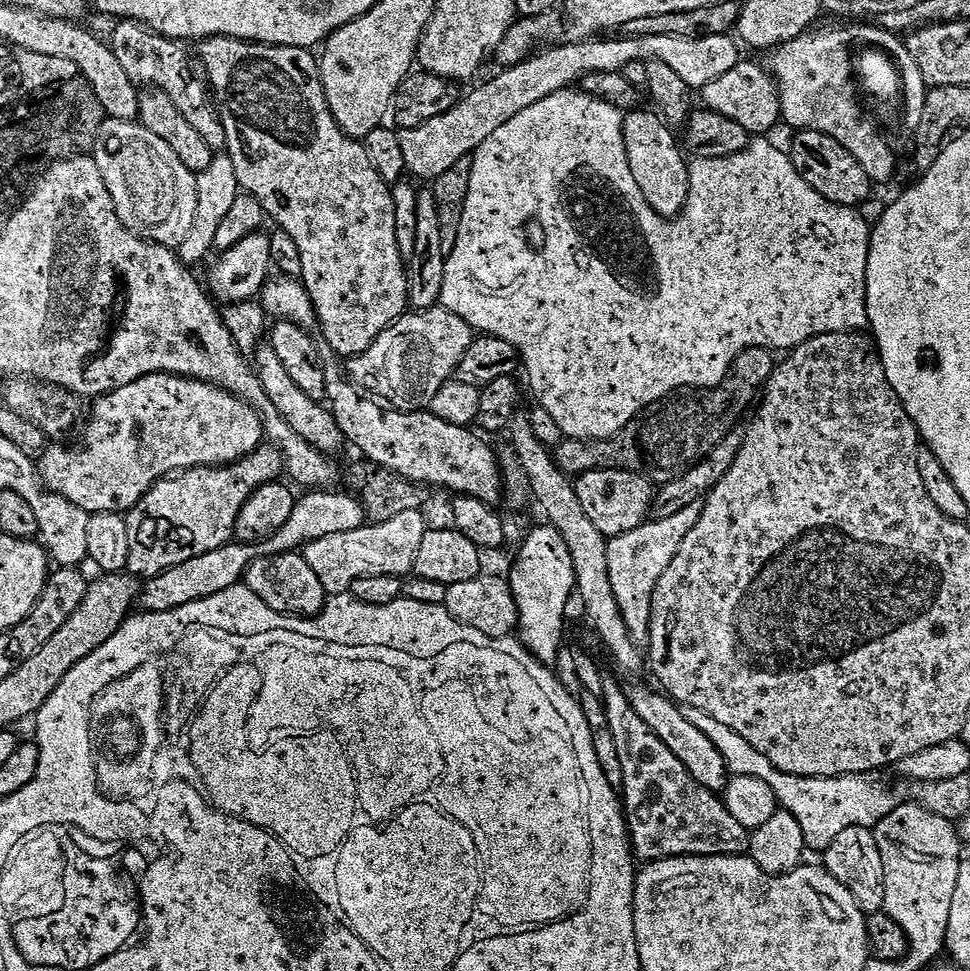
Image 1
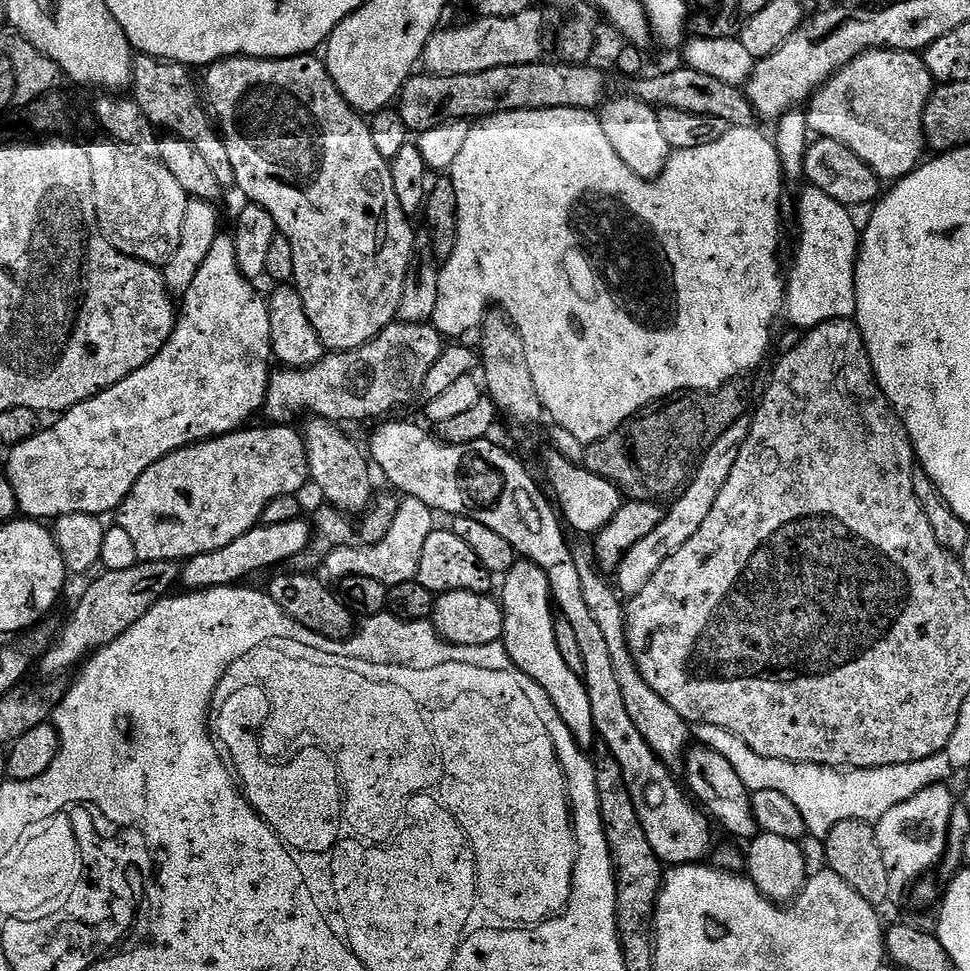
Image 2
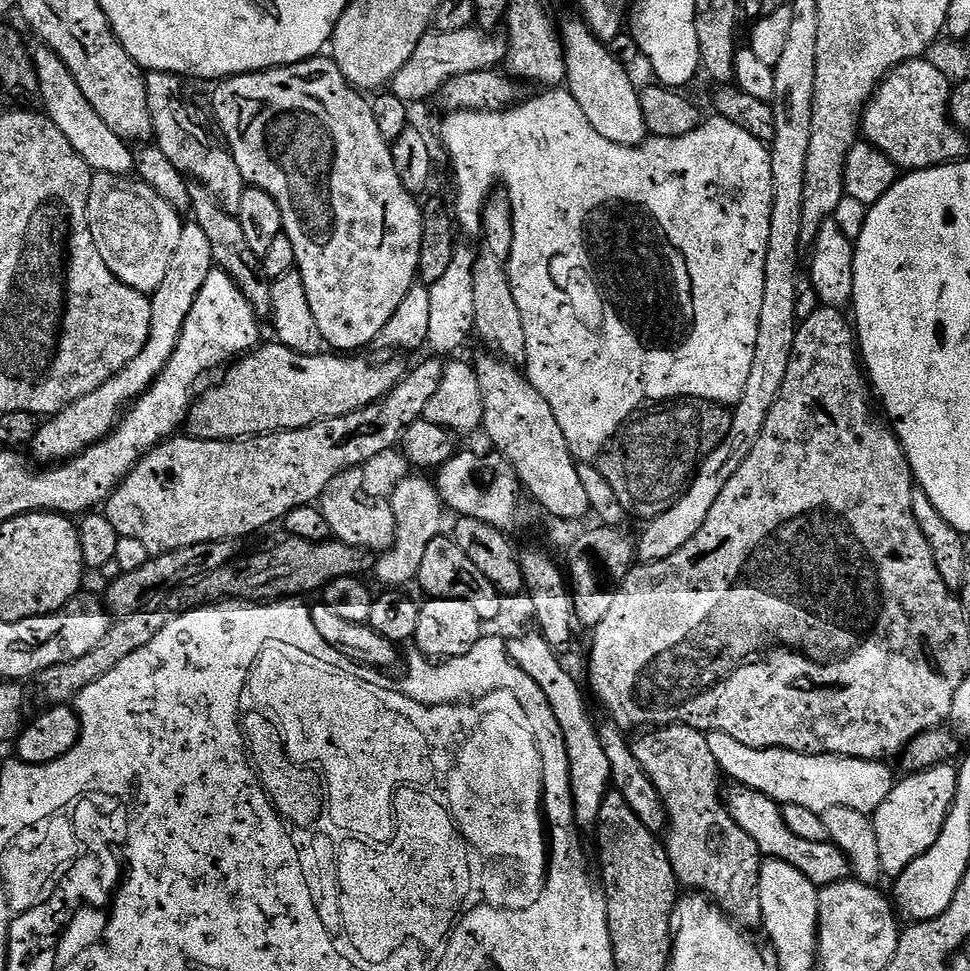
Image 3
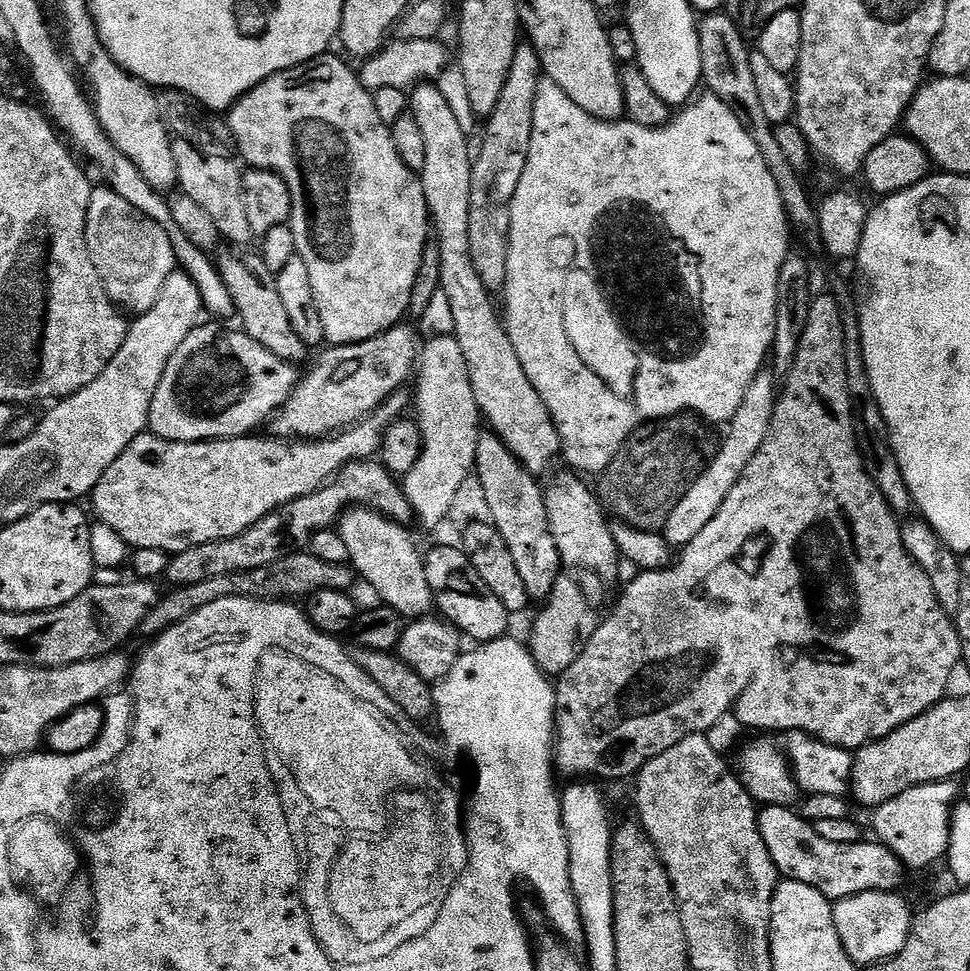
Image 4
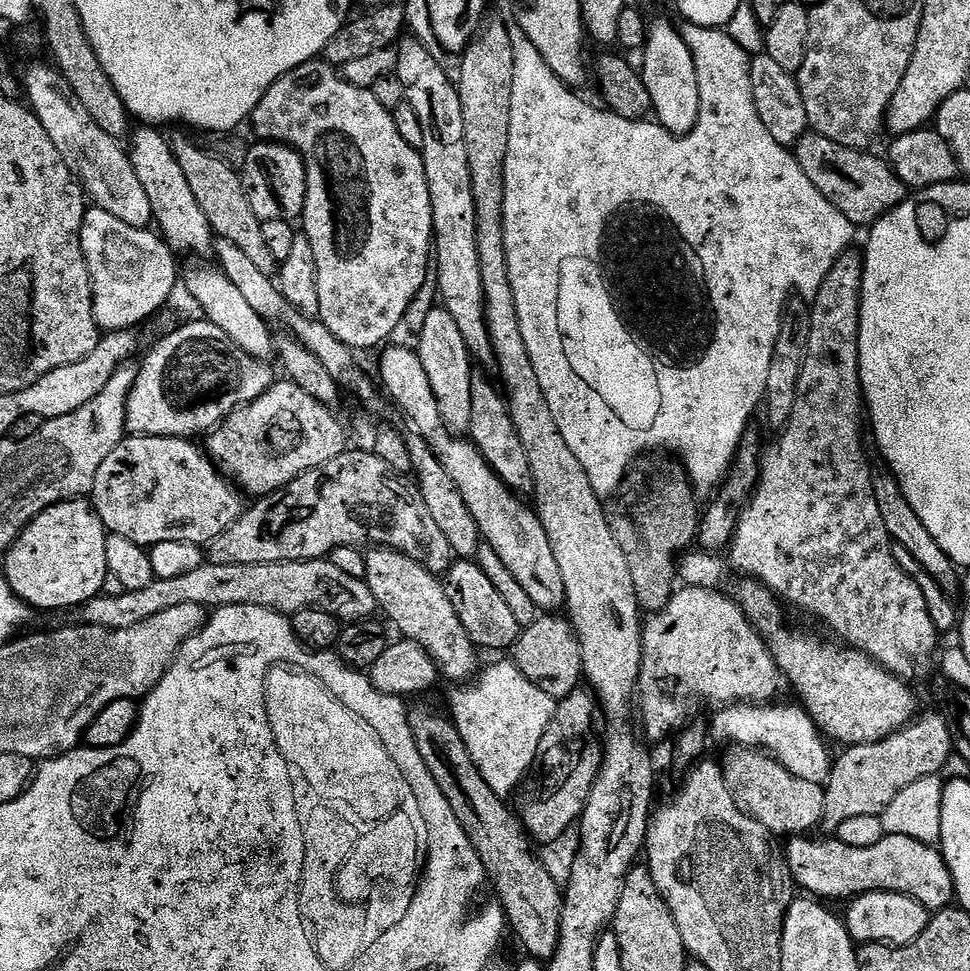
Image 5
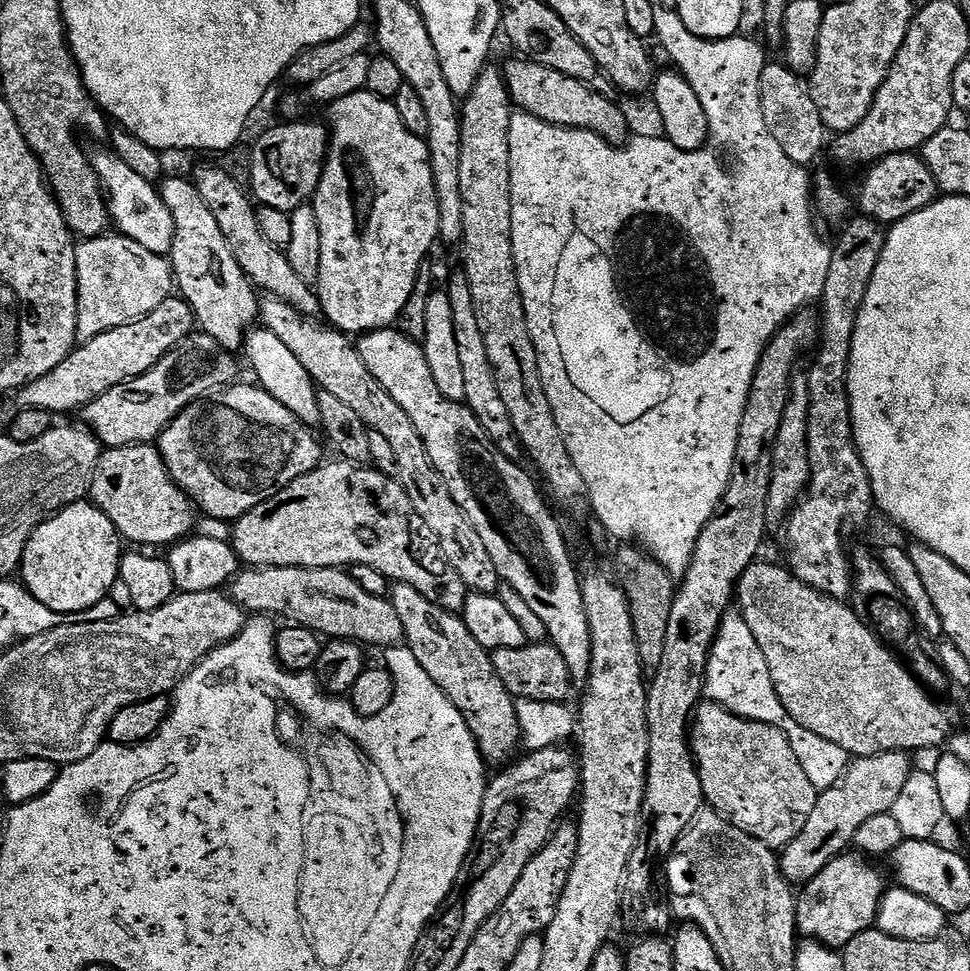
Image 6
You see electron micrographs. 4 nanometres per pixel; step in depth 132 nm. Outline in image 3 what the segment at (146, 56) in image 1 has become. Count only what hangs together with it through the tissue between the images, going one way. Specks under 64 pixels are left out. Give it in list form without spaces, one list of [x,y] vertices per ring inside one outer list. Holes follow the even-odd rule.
[[[148,72],[144,77],[144,81],[146,82],[146,98],[148,99],[148,105],[150,106],[150,118],[152,119],[152,136],[154,137],[155,147],[160,148],[162,150],[162,154],[166,154],[166,158],[170,158],[170,162],[174,162],[174,166],[178,171],[184,175],[189,181],[201,184],[202,187],[207,190],[211,194],[213,198],[215,198],[218,206],[229,213],[231,216],[235,216],[238,214],[238,206],[242,206],[242,194],[244,193],[244,189],[246,187],[244,179],[242,178],[242,170],[238,170],[238,162],[234,162],[234,158],[232,157],[231,152],[228,151],[227,147],[219,139],[211,140],[210,137],[207,136],[206,133],[200,129],[200,124],[196,120],[192,120],[192,112],[187,108],[186,105],[183,104],[180,99],[184,96],[184,84],[185,81],[178,76],[172,76],[168,72]]]

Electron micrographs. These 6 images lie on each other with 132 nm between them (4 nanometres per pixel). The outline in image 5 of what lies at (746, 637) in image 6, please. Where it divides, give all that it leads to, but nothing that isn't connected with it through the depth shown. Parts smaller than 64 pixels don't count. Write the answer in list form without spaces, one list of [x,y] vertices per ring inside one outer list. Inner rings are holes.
[[[776,702],[771,706],[757,706],[750,703],[733,704],[719,709],[720,712],[710,724],[713,737],[729,740],[732,746],[744,750],[759,750],[774,757],[790,774],[798,778],[806,778],[806,782],[823,785],[832,772],[833,757],[828,757],[825,737],[816,723],[808,717],[808,713],[799,706],[790,708],[784,702]]]

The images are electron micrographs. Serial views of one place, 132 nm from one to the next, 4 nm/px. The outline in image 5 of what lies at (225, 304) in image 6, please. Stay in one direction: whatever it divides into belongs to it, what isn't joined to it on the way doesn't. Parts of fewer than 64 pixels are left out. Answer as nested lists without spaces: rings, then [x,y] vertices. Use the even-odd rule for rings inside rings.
[[[140,126],[131,133],[132,148],[130,144],[130,155],[134,174],[138,174],[138,182],[146,189],[146,195],[150,197],[152,207],[152,219],[159,235],[165,244],[172,249],[173,253],[193,252],[196,258],[204,258],[204,255],[211,253],[214,248],[214,233],[210,222],[206,222],[206,214],[202,214],[202,206],[198,206],[198,198],[194,198],[194,190],[190,190],[190,182],[186,182],[186,174],[182,174],[182,166],[172,153],[172,145],[167,135],[163,136],[161,129],[156,126]]]

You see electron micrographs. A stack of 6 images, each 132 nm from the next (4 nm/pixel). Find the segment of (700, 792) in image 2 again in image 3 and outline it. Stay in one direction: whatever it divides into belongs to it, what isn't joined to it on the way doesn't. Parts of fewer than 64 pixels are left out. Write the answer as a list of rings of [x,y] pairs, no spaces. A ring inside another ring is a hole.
[[[732,786],[729,792],[727,789],[726,803],[730,818],[734,818],[734,822],[738,822],[738,826],[742,826],[746,834],[750,834],[750,838],[754,838],[761,857],[790,862],[794,870],[802,870],[802,874],[806,874],[806,878],[810,878],[810,882],[817,886],[849,879],[848,856],[844,851],[831,842],[810,842],[798,838],[798,834],[794,834],[790,831],[790,826],[786,826],[781,805],[770,797],[749,788]]]

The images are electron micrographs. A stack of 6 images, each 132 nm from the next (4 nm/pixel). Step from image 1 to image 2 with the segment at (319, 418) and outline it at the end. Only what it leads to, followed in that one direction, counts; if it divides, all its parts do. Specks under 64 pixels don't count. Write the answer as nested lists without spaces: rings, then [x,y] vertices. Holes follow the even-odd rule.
[[[312,418],[307,421],[309,424],[302,428],[302,435],[304,437],[304,445],[308,454],[308,470],[310,473],[311,483],[316,483],[318,491],[324,495],[323,499],[332,507],[338,509],[340,512],[347,512],[349,514],[363,514],[368,511],[370,505],[374,500],[374,491],[372,492],[372,472],[374,476],[374,468],[370,463],[369,457],[343,432],[339,423],[331,420],[321,420],[319,418]]]

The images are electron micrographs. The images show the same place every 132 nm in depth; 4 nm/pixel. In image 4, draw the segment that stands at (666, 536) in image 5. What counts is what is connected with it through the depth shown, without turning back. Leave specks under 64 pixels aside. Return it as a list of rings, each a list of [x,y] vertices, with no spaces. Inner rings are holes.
[[[692,414],[665,416],[663,420],[641,423],[618,450],[605,472],[599,473],[598,495],[617,521],[643,532],[660,532],[674,506],[682,502],[686,490],[703,474],[706,452],[700,449],[704,432]]]

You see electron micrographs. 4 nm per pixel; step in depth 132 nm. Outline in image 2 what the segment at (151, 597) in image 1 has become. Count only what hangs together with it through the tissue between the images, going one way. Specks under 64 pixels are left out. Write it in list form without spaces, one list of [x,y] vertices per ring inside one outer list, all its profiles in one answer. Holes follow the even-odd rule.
[[[301,518],[294,522],[277,524],[261,522],[246,534],[242,534],[242,538],[234,538],[230,546],[222,546],[222,550],[193,556],[181,569],[180,584],[186,586],[188,592],[204,592],[208,588],[231,588],[247,581],[244,579],[254,575],[255,572],[264,572],[267,568],[279,569],[287,565],[298,554],[302,554],[302,550],[310,546],[314,528],[309,521],[307,524],[306,520]]]

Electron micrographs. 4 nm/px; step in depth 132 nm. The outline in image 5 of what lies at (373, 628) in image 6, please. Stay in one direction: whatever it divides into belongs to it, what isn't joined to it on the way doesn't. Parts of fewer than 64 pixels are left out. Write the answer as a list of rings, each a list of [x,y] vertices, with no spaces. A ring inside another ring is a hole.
[[[328,559],[291,560],[290,562],[262,562],[258,566],[241,564],[214,564],[205,562],[198,570],[179,578],[153,578],[146,590],[121,591],[120,596],[101,594],[83,605],[83,619],[96,628],[126,630],[162,614],[173,606],[202,606],[205,610],[223,610],[226,606],[258,606],[275,612],[291,614],[298,610],[317,608],[341,622],[371,620],[377,615],[378,605],[367,584],[358,578],[349,578],[336,569]]]

